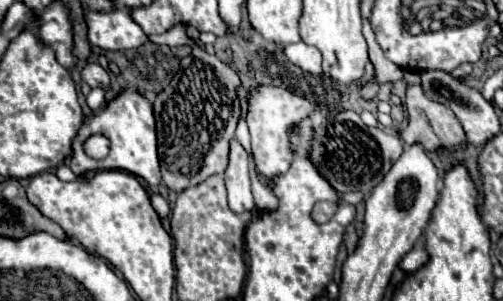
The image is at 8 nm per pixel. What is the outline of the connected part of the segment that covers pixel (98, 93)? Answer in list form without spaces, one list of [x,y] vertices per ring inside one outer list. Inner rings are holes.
[[[94,87],[92,91],[90,91],[90,95],[86,97],[86,103],[88,103],[88,107],[92,109],[92,111],[96,111],[96,109],[100,109],[102,107],[102,103],[104,103],[104,89],[102,87]]]

